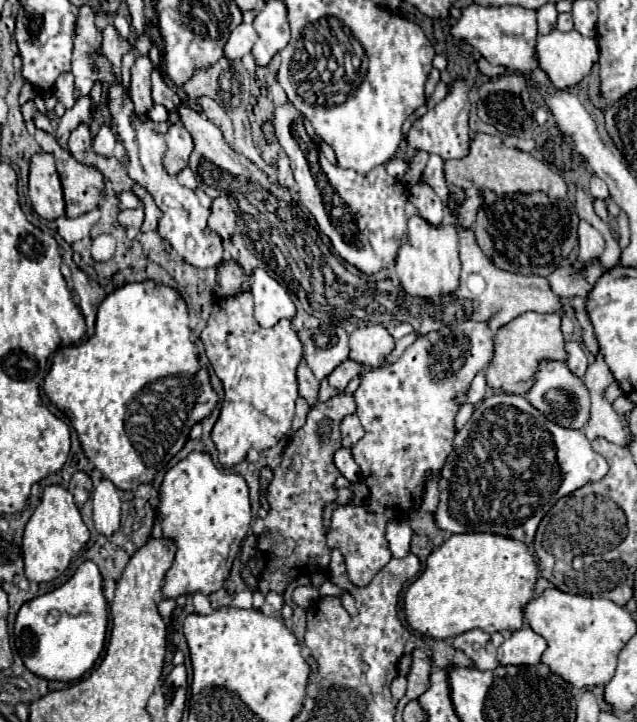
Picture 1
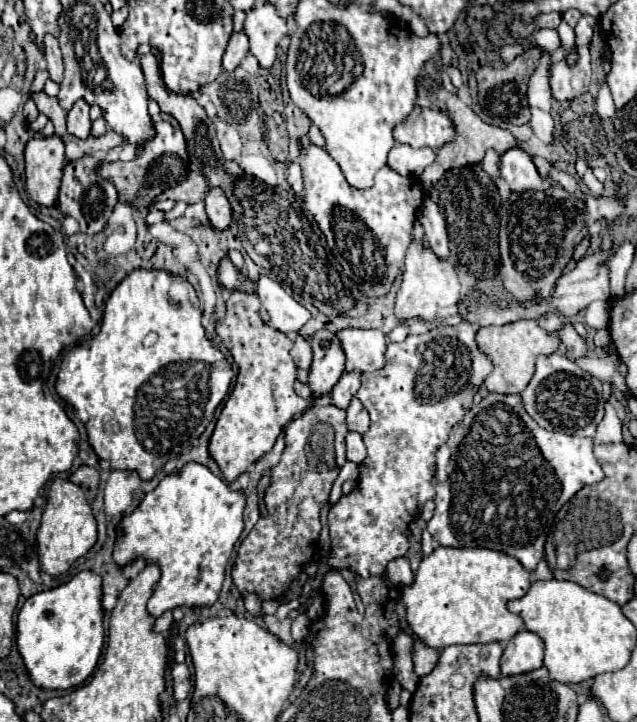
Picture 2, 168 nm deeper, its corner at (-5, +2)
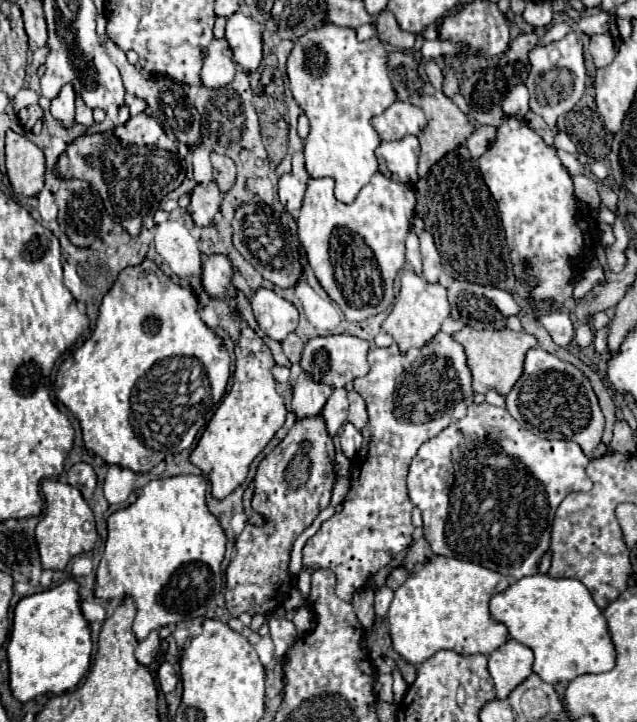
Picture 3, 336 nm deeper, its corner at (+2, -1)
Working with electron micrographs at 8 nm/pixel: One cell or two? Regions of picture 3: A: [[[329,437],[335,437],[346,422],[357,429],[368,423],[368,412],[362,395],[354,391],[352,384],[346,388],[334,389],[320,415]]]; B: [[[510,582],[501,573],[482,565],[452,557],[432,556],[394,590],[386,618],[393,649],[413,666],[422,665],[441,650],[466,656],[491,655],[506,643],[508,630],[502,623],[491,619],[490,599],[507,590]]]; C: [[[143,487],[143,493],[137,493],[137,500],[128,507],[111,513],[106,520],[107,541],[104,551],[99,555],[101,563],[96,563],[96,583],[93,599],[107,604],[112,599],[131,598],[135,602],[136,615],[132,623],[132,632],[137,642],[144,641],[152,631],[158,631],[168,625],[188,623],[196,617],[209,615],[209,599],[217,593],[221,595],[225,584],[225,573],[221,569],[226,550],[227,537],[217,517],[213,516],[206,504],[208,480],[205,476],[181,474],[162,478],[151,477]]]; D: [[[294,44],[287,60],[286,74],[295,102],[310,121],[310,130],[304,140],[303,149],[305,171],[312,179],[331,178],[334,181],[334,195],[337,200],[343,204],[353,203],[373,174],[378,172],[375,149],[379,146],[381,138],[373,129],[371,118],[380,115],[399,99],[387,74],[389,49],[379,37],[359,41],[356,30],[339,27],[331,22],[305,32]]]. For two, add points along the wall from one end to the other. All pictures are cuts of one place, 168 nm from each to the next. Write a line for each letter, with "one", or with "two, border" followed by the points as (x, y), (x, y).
A: two, border (346, 388), (347, 405), (347, 421)
B: one
C: one
D: one

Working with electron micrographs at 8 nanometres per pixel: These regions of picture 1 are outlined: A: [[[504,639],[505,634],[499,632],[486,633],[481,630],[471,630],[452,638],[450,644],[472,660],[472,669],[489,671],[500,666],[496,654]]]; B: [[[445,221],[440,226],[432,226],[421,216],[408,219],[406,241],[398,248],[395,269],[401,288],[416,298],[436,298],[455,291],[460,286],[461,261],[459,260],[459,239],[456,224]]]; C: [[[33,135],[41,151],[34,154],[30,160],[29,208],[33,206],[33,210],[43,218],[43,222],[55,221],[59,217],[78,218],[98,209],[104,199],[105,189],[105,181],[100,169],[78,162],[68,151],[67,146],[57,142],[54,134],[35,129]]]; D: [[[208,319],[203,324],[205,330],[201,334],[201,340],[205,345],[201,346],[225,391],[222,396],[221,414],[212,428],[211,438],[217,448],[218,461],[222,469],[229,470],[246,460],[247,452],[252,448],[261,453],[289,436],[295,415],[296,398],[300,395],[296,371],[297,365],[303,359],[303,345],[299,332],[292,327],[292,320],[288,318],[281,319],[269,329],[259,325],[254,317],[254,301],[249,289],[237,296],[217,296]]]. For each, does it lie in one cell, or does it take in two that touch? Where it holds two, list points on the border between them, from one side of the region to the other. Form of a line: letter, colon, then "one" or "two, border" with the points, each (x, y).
A: one
B: one
C: two, border (41, 151), (51, 152), (54, 155), (55, 168), (62, 189), (65, 216)
D: one

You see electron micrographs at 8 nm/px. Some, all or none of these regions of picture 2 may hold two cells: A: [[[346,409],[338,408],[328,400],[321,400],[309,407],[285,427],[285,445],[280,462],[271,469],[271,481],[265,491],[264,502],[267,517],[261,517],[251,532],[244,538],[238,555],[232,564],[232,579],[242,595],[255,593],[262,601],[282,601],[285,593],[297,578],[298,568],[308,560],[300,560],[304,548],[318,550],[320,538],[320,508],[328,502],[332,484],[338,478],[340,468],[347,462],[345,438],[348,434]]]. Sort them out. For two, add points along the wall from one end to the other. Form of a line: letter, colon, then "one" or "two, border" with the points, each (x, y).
A: one

